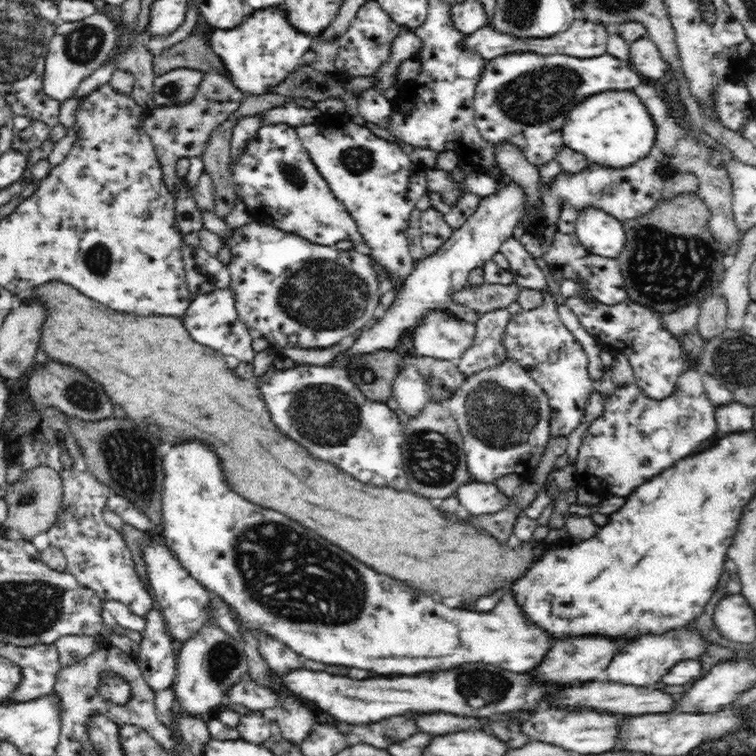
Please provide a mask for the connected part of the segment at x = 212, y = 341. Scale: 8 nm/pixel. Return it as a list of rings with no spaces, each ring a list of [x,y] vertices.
[[[230,287],[194,295],[188,313],[182,320],[196,342],[220,351],[231,361],[253,362],[255,350],[252,348],[251,331],[237,314],[236,295]]]

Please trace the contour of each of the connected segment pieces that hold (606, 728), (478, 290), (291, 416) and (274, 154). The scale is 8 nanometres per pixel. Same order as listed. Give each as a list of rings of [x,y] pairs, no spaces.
[[[552,706],[552,710],[532,712],[530,722],[522,726],[524,733],[536,738],[538,742],[568,748],[576,754],[602,754],[616,750],[616,740],[620,739],[620,722],[624,716],[616,714],[596,714],[596,710],[560,710],[560,706]]]
[[[470,283],[451,296],[451,301],[459,305],[466,305],[481,315],[506,310],[517,302],[520,287],[516,283],[509,285],[488,284],[476,286]]]
[[[343,355],[332,367],[299,364],[280,370],[269,364],[257,381],[271,419],[278,428],[300,442],[321,461],[332,463],[358,481],[384,488],[403,470],[403,432],[405,425],[385,403],[370,400],[352,384]]]
[[[284,123],[261,126],[254,138],[249,139],[245,150],[237,156],[236,162],[231,162],[231,166],[235,193],[245,202],[254,221],[304,237],[310,243],[318,243],[320,246],[333,246],[340,241],[350,241],[353,249],[356,249],[365,242],[342,202],[335,198],[323,175],[316,170],[298,137],[296,127]]]

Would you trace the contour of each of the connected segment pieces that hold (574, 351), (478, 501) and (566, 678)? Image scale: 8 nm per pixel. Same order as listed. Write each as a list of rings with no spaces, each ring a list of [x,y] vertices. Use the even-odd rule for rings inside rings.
[[[548,289],[539,291],[542,293],[542,304],[529,312],[522,310],[520,315],[511,318],[506,329],[504,345],[508,349],[508,358],[524,367],[547,394],[548,404],[551,407],[550,436],[567,437],[582,424],[584,408],[594,392],[594,383],[588,372],[587,354],[562,323],[560,310],[552,293]]]
[[[480,481],[468,482],[456,491],[460,499],[463,514],[480,517],[484,514],[496,514],[502,508],[508,508],[510,500],[498,485],[482,483]]]
[[[562,638],[560,642],[552,642],[552,650],[546,656],[546,660],[536,668],[536,676],[544,680],[564,682],[564,684],[578,684],[586,680],[606,680],[608,676],[602,676],[610,660],[616,656],[618,646],[612,642],[612,638]]]

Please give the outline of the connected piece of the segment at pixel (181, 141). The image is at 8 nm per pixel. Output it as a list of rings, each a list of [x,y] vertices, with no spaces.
[[[205,74],[202,84],[192,101],[184,105],[156,108],[148,111],[143,122],[146,134],[154,145],[160,167],[164,171],[165,183],[168,189],[175,193],[181,187],[180,178],[176,177],[174,165],[179,158],[202,158],[212,131],[225,122],[225,120],[240,107],[246,94],[240,92],[227,75]]]

